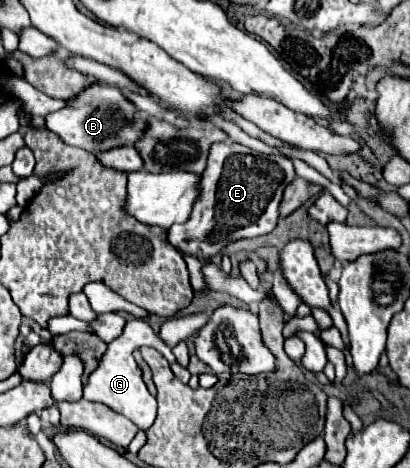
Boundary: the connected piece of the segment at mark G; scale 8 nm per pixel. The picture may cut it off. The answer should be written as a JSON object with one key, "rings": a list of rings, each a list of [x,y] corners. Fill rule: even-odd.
{"rings":[[[132,319],[132,321],[126,323],[124,333],[120,335],[120,339],[108,343],[108,351],[104,353],[98,369],[88,377],[88,385],[84,387],[84,399],[108,405],[116,413],[122,413],[124,417],[134,421],[142,431],[146,431],[156,419],[156,399],[150,395],[148,387],[144,385],[142,373],[140,373],[140,369],[134,361],[134,355],[132,355],[142,345],[150,345],[150,347],[158,350],[170,364],[177,363],[172,349],[166,347],[156,337],[156,333],[152,331],[152,327],[148,325],[146,319]],[[132,337],[134,337],[134,341],[132,341]]]}

